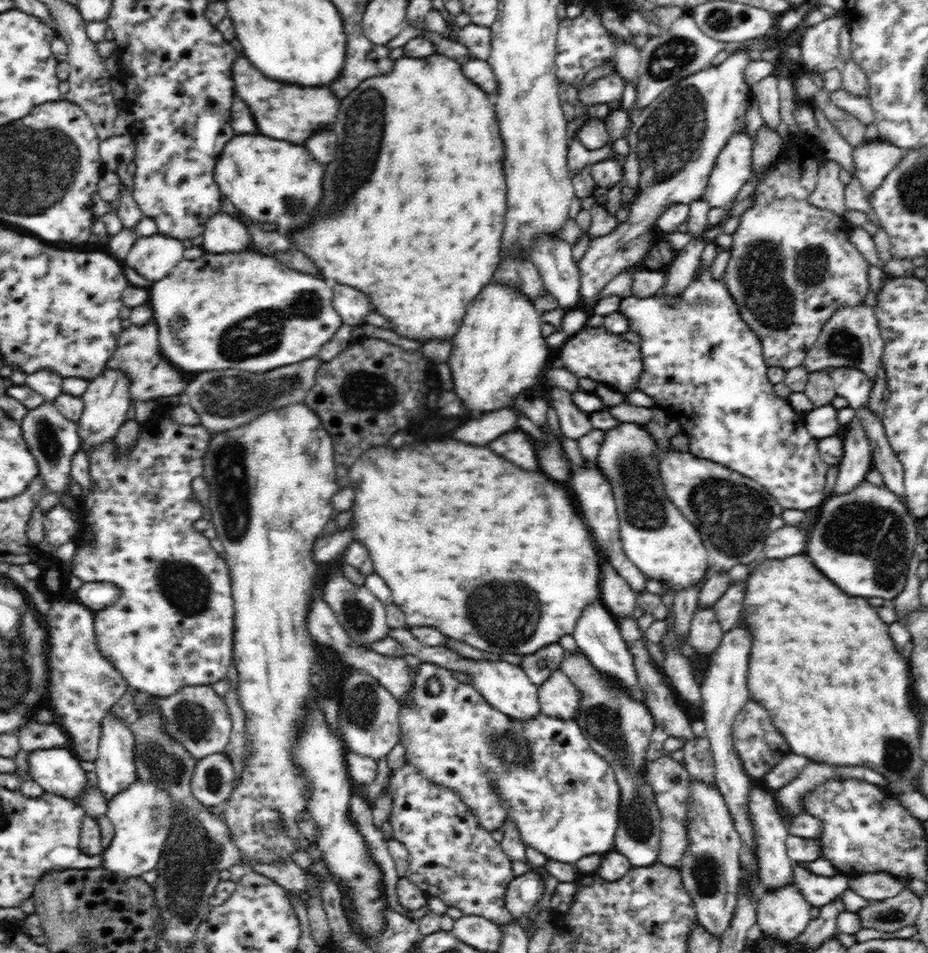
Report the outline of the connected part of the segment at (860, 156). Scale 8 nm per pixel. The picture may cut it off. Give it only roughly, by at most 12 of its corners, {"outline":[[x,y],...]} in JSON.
{"outline":[[884,140],[852,149],[867,201],[907,152]]}

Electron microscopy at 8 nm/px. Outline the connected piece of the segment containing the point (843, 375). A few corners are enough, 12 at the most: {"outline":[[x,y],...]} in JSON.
{"outline":[[834,368],[836,394],[856,410],[867,404],[874,381],[857,368]]}

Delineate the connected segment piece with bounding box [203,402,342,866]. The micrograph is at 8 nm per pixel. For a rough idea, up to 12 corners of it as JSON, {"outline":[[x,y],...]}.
{"outline":[[304,402],[212,434],[250,746],[245,866],[299,847],[314,542],[342,488]]}

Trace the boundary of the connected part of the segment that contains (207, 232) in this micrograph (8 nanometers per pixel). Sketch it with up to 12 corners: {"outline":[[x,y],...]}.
{"outline":[[230,211],[208,220],[201,248],[211,254],[246,251],[248,229]]}

